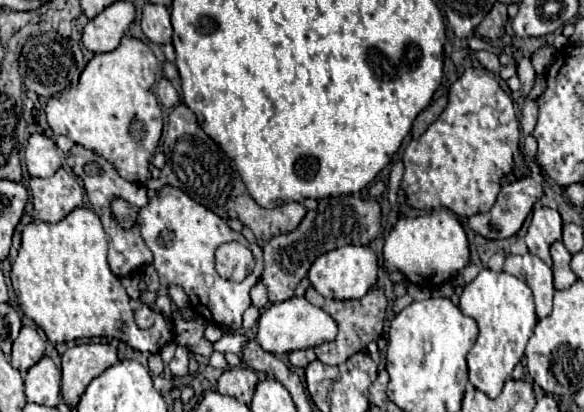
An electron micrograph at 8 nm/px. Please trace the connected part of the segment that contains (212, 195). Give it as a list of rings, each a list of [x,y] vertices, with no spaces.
[[[178,104],[174,112],[168,116],[168,130],[162,140],[162,152],[166,156],[166,164],[160,174],[162,186],[174,186],[182,190],[192,200],[206,206],[220,218],[238,218],[244,226],[248,226],[262,240],[270,240],[272,236],[292,232],[306,214],[306,208],[300,202],[288,202],[276,208],[258,206],[248,194],[244,182],[240,180],[240,174],[232,168],[228,156],[200,128],[194,112],[184,104]]]

